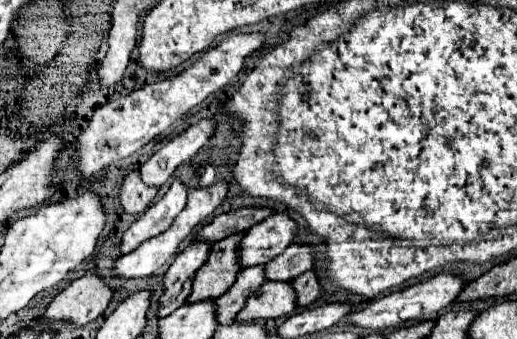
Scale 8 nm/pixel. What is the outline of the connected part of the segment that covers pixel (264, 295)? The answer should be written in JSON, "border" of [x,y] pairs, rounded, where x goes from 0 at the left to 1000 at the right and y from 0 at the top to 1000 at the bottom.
{"border":[[[513,832],[497,867],[489,867],[474,909],[458,926],[458,944],[485,950],[497,938],[536,938],[567,926],[574,914],[574,867],[559,832]]]}

